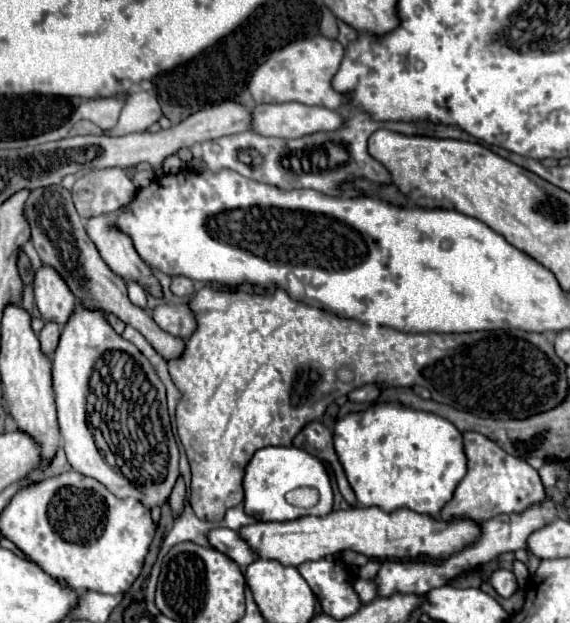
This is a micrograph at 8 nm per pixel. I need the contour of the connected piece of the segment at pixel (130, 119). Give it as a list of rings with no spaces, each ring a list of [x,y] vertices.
[[[147,91],[129,93],[119,117],[119,123],[105,131],[105,135],[127,135],[135,131],[147,131],[161,117],[161,107],[155,101],[155,95]]]

